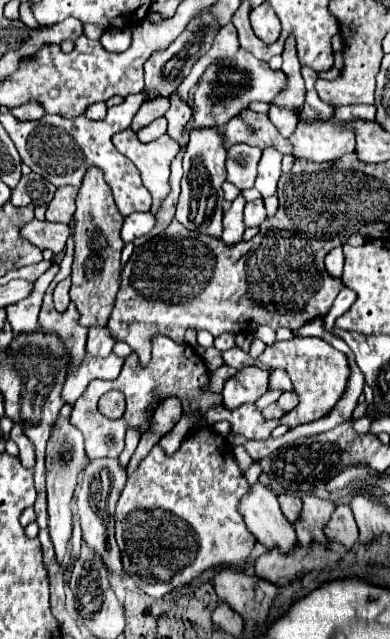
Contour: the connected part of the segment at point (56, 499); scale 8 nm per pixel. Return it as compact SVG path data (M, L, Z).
M58 418L54 422L54 430L48 440L46 448L46 488L48 488L48 520L50 520L50 538L56 548L56 560L62 564L68 540L72 534L72 510L70 510L70 500L76 488L76 480L80 474L82 458L84 458L84 442L82 442L82 432L70 424L68 418Z

